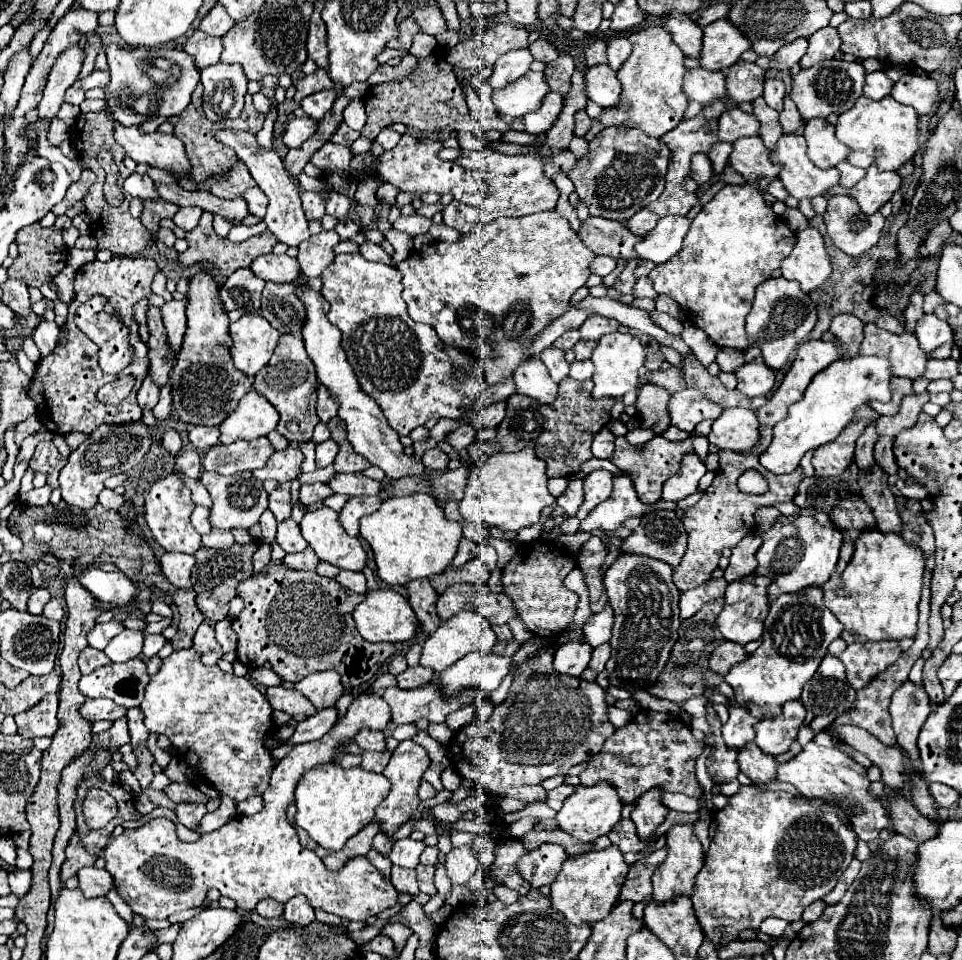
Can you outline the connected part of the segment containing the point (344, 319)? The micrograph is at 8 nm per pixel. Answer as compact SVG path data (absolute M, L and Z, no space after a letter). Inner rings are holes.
M337 255L321 275L329 301L329 321L343 333L341 345L361 389L381 407L391 429L409 435L429 419L461 417L485 389L485 375L475 357L445 347L435 329L409 317L401 299L403 283L395 267L365 261L357 255Z

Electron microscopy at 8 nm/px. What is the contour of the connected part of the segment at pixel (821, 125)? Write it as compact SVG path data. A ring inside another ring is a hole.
M825 119L807 121L803 137L807 141L807 155L817 167L829 169L839 165L841 161L847 161L849 147L837 141L835 127Z

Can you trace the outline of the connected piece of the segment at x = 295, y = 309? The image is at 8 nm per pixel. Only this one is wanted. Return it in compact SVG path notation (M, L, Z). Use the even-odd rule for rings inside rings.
M267 283L263 289L261 315L279 331L301 337L305 303L297 297L297 283Z

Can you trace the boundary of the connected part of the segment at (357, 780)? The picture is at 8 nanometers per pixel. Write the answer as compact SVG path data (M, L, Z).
M335 763L311 769L301 777L295 789L297 815L295 823L303 827L313 841L329 851L339 851L349 837L357 835L375 817L375 807L381 803L381 795L387 795L389 781L383 775L365 771L361 767L341 769Z

